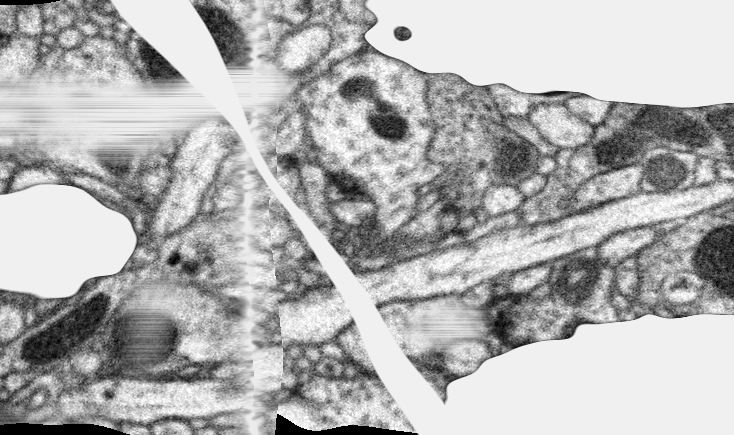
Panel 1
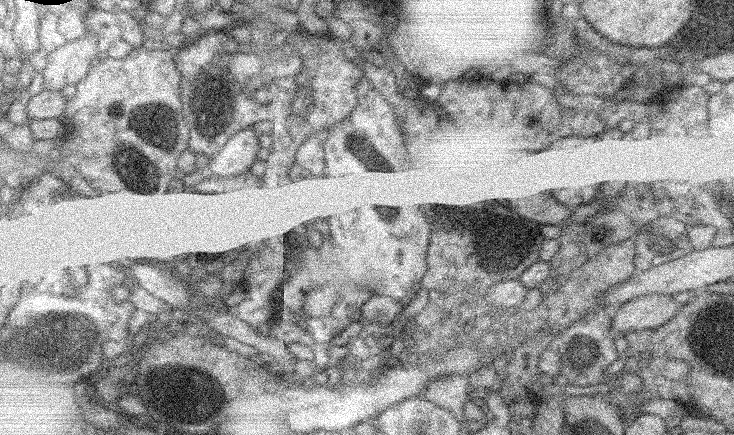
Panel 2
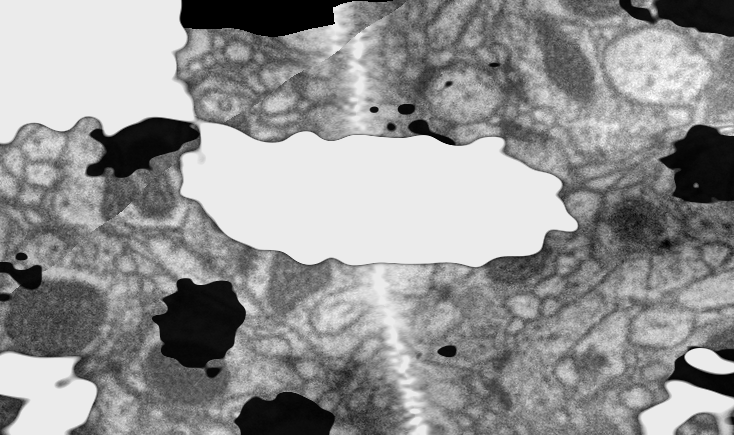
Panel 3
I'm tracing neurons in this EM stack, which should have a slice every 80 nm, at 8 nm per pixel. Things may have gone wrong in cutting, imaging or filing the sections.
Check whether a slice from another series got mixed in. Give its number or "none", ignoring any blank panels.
none

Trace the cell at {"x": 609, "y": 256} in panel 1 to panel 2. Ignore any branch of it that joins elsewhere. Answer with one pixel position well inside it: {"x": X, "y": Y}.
{"x": 642, "y": 313}

